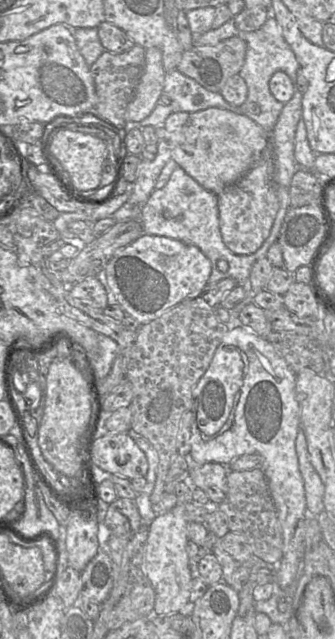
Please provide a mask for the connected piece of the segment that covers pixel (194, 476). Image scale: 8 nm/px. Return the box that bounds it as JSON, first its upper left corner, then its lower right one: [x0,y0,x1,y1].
[189,462,229,505]

